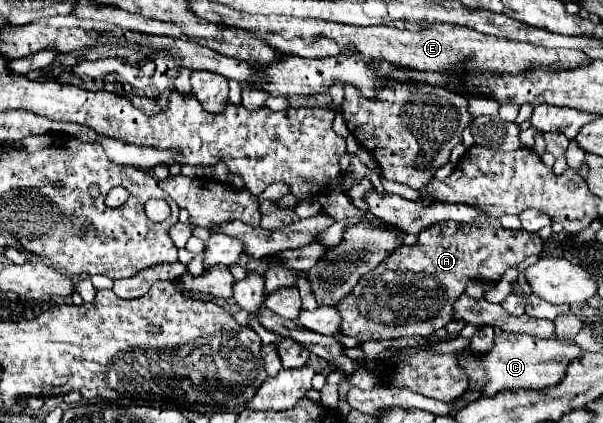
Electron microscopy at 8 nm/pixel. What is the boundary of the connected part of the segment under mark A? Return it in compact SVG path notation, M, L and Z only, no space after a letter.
M483 216L475 222L461 224L461 222L437 222L427 226L419 232L417 244L407 246L401 244L393 256L385 258L373 272L365 274L353 292L345 296L335 308L341 312L341 334L359 338L361 342L367 340L393 340L403 336L431 336L437 328L447 326L453 320L453 302L461 296L465 290L465 284L469 278L477 280L499 280L503 272L523 262L527 256L539 254L543 250L543 240L537 232L525 232L525 230L507 230L501 226L497 218Z

